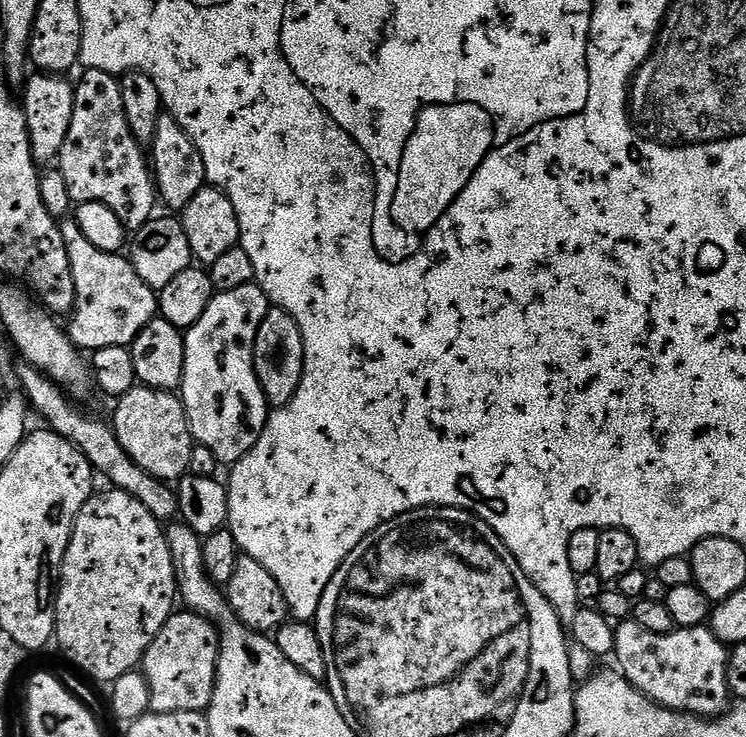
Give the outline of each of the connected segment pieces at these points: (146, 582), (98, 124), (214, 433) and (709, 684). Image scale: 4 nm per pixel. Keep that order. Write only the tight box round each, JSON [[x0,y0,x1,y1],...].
[[54,490,178,682],[58,69,158,233],[178,282,270,466],[614,618,730,718]]

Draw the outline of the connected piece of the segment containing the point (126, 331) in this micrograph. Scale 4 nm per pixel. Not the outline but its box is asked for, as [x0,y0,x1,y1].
[60,219,157,350]

